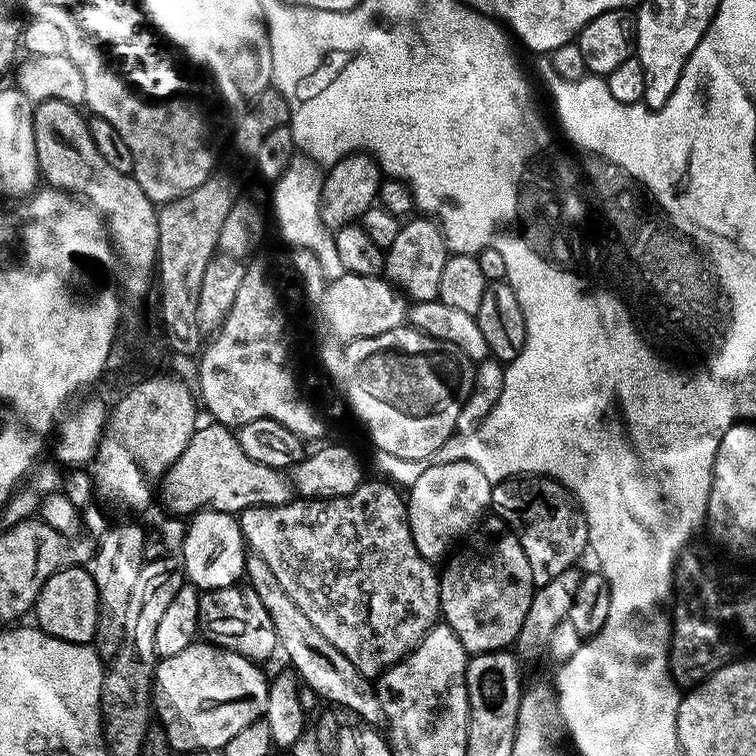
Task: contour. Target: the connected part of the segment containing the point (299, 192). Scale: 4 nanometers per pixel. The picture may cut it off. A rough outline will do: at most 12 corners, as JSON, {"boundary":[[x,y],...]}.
{"boundary":[[293,158],[271,188],[270,216],[289,244],[345,270],[320,213],[321,165]]}

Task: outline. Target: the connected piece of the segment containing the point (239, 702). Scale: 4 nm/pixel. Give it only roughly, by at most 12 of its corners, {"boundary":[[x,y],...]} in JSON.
{"boundary":[[193,642],[156,665],[173,753],[223,750],[266,710],[255,660]]}

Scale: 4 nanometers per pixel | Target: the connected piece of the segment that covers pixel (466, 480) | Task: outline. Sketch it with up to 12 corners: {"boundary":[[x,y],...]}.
{"boundary":[[431,463],[406,494],[418,552],[436,562],[491,507],[474,463]]}

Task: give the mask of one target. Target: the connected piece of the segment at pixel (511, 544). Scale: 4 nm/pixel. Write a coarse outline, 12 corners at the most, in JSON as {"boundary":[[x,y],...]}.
{"boundary":[[485,519],[440,577],[469,654],[511,649],[530,610],[516,533]]}

